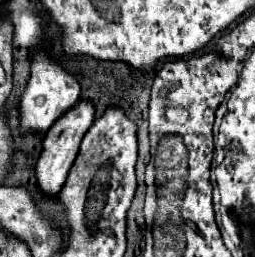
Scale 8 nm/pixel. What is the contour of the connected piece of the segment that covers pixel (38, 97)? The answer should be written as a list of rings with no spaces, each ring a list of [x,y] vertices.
[[[39,49],[31,61],[31,79],[21,99],[21,131],[37,129],[45,133],[69,107],[77,103],[79,93],[81,93],[81,85],[75,79],[75,75],[69,73],[57,61],[49,59],[45,49]]]

